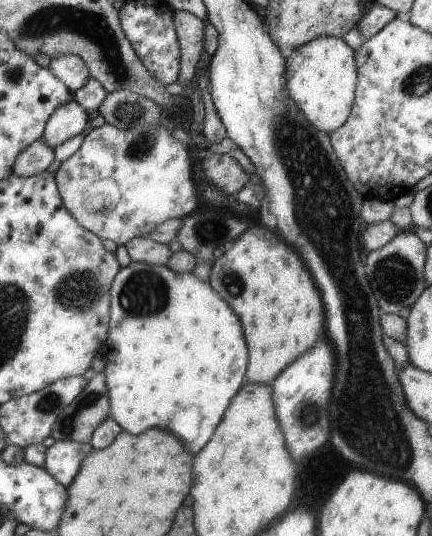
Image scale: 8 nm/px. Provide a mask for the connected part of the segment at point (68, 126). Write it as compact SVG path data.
M74 98L54 110L48 118L44 139L55 148L67 139L82 133L88 123L88 112Z

